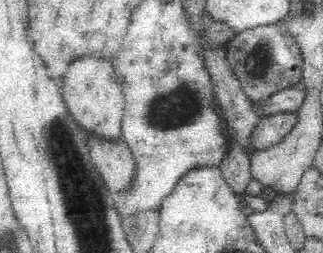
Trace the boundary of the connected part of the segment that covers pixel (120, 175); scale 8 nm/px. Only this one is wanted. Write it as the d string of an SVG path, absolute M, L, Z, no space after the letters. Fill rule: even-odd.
M94 135L86 137L91 162L94 163L107 189L114 196L127 193L130 183L134 182L137 169L130 147L123 139L110 141L94 137Z

